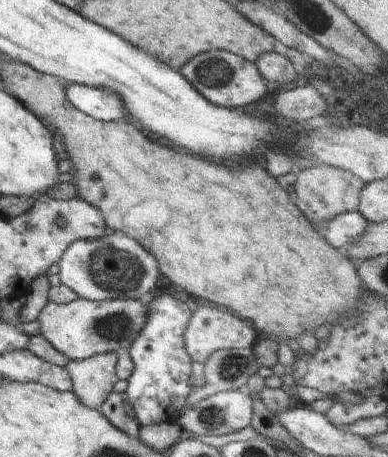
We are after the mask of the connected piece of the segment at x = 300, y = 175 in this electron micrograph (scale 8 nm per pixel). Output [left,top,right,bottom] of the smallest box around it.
[294,164,366,224]

